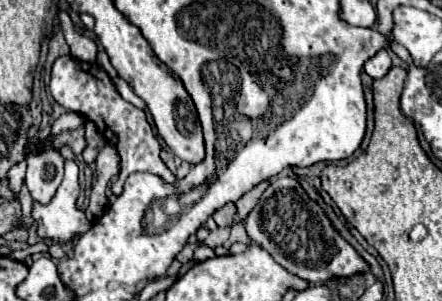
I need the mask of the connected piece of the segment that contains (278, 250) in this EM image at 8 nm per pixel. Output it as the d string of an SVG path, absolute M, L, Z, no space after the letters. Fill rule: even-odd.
M289 176L277 178L263 188L261 198L245 220L245 230L249 238L263 246L285 270L309 280L309 284L327 282L337 276L351 276L369 268L331 226L323 210L305 194L301 184Z

